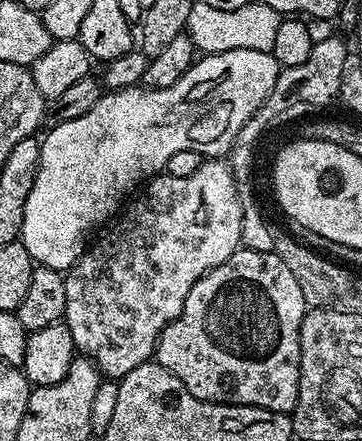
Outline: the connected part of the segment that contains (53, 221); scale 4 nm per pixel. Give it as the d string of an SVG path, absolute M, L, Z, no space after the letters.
M236 48L232 52L207 54L199 57L188 68L188 72L184 72L184 76L172 84L172 88L148 90L139 84L123 90L111 90L103 93L96 108L84 112L84 116L51 125L46 139L41 139L40 166L32 192L28 192L28 200L24 204L20 240L24 248L28 248L28 256L32 256L34 263L39 266L63 272L71 270L86 253L95 231L105 227L143 183L163 173L168 159L175 152L200 152L204 156L229 155L240 128L244 128L260 104L268 100L278 79L279 69L278 61L269 50Z

